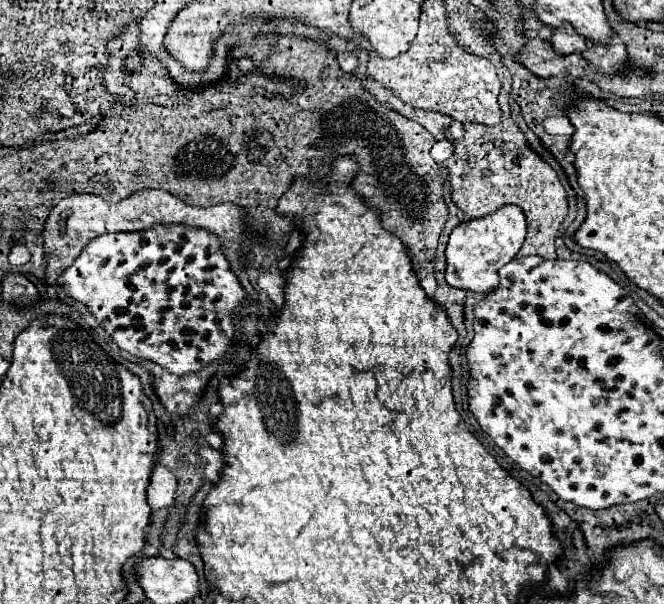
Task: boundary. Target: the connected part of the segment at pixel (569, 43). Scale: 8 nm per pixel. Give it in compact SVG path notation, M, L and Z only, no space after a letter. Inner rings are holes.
M563 24L561 28L553 30L551 36L551 46L557 54L573 54L573 52L583 52L587 48L587 40L573 30L573 26Z

